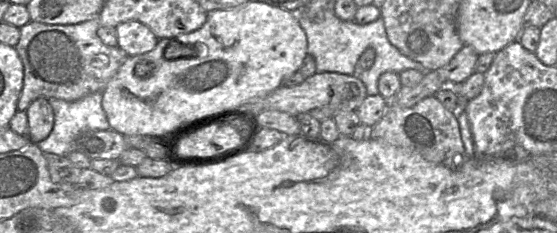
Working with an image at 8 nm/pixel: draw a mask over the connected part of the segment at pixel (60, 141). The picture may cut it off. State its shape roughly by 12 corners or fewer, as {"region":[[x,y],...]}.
{"region":[[102,92],[48,99],[54,111],[43,153],[76,151],[79,133],[110,129]]}

